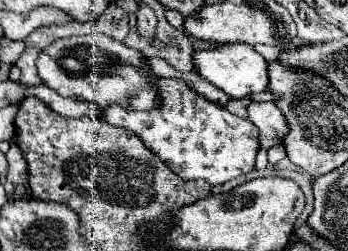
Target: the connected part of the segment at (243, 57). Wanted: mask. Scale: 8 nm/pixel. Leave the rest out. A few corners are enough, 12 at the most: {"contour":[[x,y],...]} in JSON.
{"contour":[[235,42],[193,50],[205,80],[231,98],[267,90],[267,62]]}

